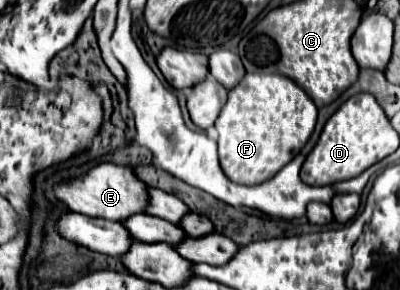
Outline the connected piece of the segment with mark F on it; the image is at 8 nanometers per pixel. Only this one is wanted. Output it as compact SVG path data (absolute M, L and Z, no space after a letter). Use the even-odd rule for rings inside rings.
M246 73L228 93L228 101L216 119L218 155L222 171L240 185L256 185L274 177L306 145L316 125L316 105L292 79L278 73Z

